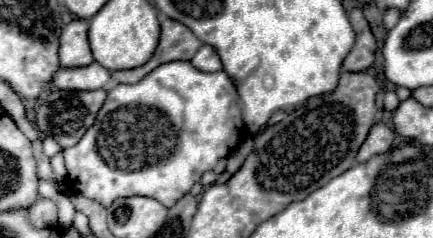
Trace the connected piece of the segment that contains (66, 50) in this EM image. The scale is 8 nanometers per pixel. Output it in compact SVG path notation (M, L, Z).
M74 19L60 31L60 65L62 67L84 67L94 61L88 45L88 23Z

